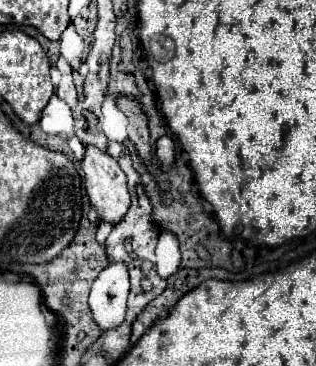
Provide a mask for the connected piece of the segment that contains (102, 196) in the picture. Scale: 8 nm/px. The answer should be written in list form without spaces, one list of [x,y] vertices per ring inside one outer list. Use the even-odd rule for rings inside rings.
[[[86,145],[82,171],[86,175],[90,205],[96,209],[98,219],[116,225],[130,207],[126,175],[116,157],[100,151],[94,145]]]

